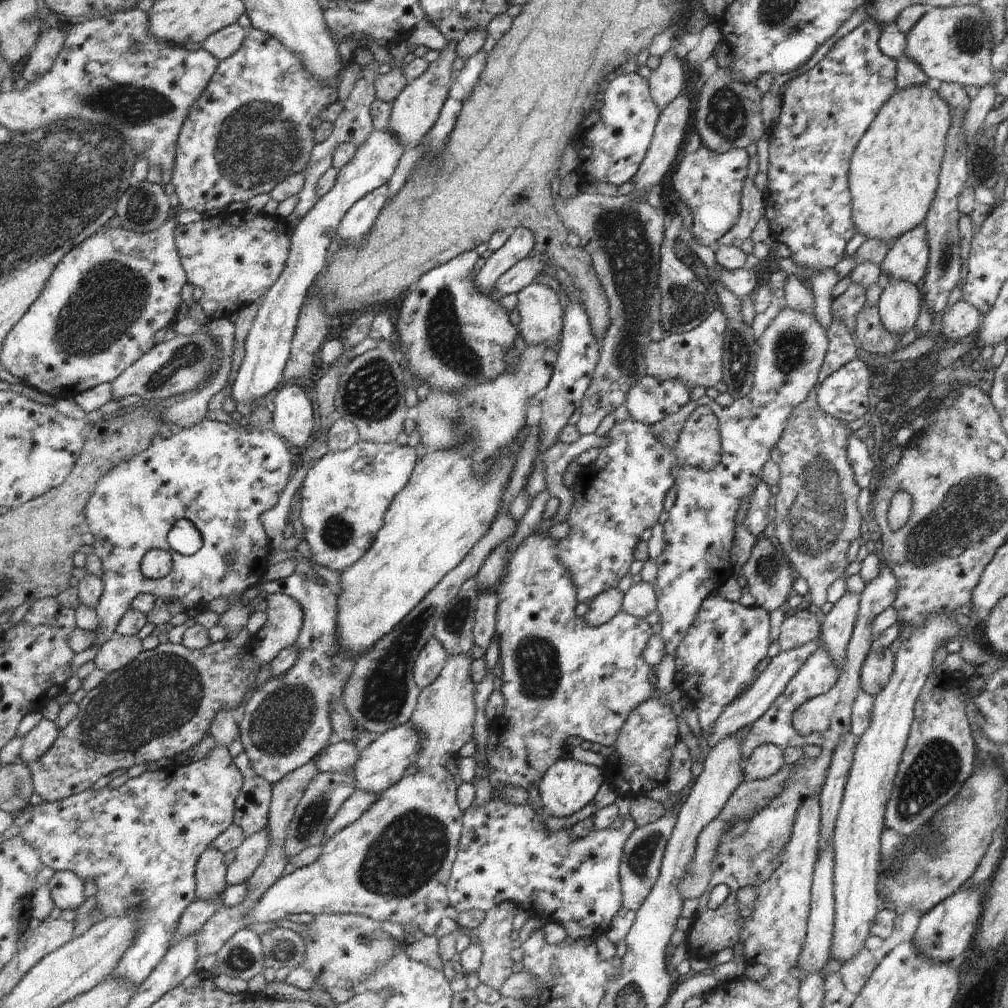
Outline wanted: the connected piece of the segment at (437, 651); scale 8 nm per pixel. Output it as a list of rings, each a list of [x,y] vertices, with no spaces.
[[[435,636],[431,638],[421,651],[414,666],[414,679],[421,690],[431,686],[440,677],[441,671],[446,667],[450,657],[444,644],[441,644],[441,641]]]

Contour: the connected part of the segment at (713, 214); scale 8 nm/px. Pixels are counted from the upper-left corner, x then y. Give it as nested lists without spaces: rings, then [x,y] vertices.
[[[701,145],[694,153],[686,153],[673,174],[673,197],[679,208],[690,210],[694,220],[693,239],[701,246],[713,246],[739,216],[739,190],[745,178],[747,154],[737,148],[717,154]]]

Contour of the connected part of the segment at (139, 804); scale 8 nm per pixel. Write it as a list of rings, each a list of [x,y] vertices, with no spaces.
[[[216,744],[211,750],[209,756],[198,761],[193,761],[189,765],[175,764],[163,768],[158,771],[145,771],[138,777],[127,780],[124,785],[118,788],[103,788],[99,791],[89,789],[82,793],[70,796],[62,801],[43,802],[33,808],[33,818],[23,826],[19,836],[23,837],[28,843],[32,844],[41,855],[44,866],[57,871],[73,871],[83,880],[93,878],[96,881],[98,896],[98,904],[104,908],[105,917],[113,915],[124,915],[133,909],[138,910],[138,915],[142,916],[142,920],[138,921],[140,928],[138,929],[138,937],[136,941],[129,947],[129,950],[122,956],[119,964],[114,972],[119,977],[126,977],[133,981],[136,985],[143,984],[149,978],[149,975],[160,966],[161,962],[171,948],[173,937],[176,934],[180,916],[184,914],[188,906],[196,900],[196,864],[201,855],[212,846],[213,841],[223,834],[228,828],[234,824],[234,816],[236,815],[236,800],[240,795],[241,789],[244,787],[244,776],[241,769],[236,765],[235,760],[229,754],[229,748]]]

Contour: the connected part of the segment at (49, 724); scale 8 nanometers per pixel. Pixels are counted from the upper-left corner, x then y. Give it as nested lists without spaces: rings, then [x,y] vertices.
[[[43,719],[24,739],[18,759],[28,765],[36,763],[60,735],[56,721]]]

